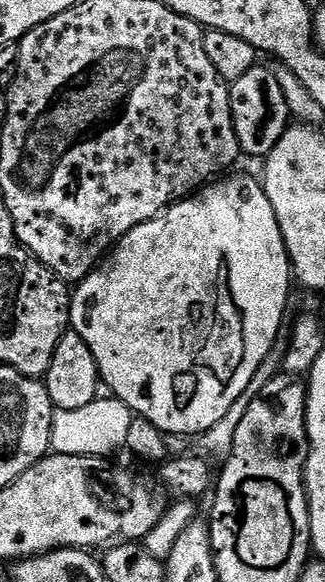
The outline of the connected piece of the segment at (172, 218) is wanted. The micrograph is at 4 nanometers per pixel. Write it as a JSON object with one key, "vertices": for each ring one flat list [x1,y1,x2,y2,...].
{"vertices":[[226,177,207,183,197,191,173,202,160,216,153,217,148,223,140,223,128,231,117,245,106,254,104,260,83,281,77,282,70,298,69,328,88,343,98,364,98,376,111,389,115,398,123,401,134,415,152,423,163,435,199,435,215,427,223,419,236,399,246,392,266,356,275,350,274,339,282,325,282,315,286,311,286,299,292,286,290,256,276,219,272,203,268,199,262,182,254,177]]}

